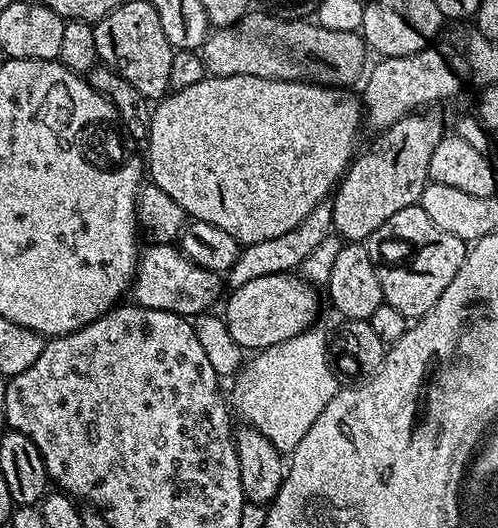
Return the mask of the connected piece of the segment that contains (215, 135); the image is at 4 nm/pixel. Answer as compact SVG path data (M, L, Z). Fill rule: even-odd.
M207 76L196 84L188 84L188 88L167 93L153 107L150 115L150 162L148 158L148 178L153 185L164 188L180 208L193 221L216 224L216 228L224 228L228 236L232 236L242 246L260 244L264 240L273 240L275 236L284 236L284 232L292 232L312 208L316 208L337 187L341 177L346 173L352 159L355 157L354 145L358 142L358 129L364 126L364 107L357 93L337 86L320 86L316 82L285 82L275 78L260 76L228 76L215 78Z

